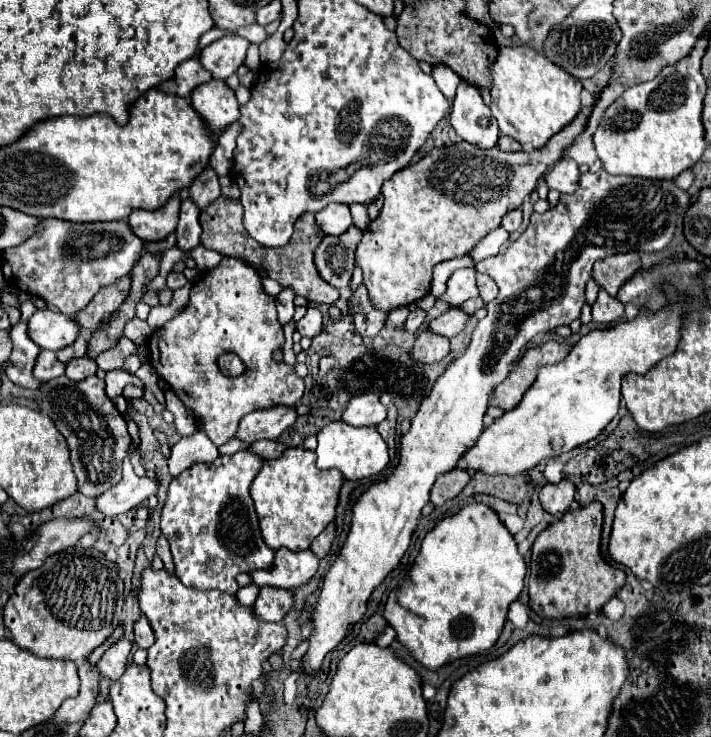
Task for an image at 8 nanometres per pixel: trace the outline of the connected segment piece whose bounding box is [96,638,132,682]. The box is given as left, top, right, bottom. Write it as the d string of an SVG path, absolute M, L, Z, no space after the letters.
M126 638L118 640L116 644L112 644L112 646L104 652L104 656L98 660L98 664L96 664L100 676L106 676L106 678L110 678L112 682L116 682L116 680L124 674L130 648L132 648L132 644L130 644Z

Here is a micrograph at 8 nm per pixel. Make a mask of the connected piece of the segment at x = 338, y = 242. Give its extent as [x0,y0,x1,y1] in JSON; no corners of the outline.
[316,226,364,288]

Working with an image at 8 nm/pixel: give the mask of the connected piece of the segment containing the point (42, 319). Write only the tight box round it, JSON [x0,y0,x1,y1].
[28,310,80,350]

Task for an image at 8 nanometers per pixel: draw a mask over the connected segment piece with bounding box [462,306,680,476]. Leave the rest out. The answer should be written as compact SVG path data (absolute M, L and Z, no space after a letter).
M668 306L658 310L656 314L638 314L632 322L616 324L604 330L592 330L580 338L580 342L570 350L570 354L552 366L544 366L538 370L538 378L524 394L520 404L510 412L504 412L496 418L476 440L476 446L464 452L462 460L466 470L484 472L484 474L506 474L518 476L526 470L536 468L546 458L556 458L564 452L570 452L590 440L594 440L618 414L620 404L620 378L628 372L644 374L658 360L670 356L676 350L680 336L680 306Z

